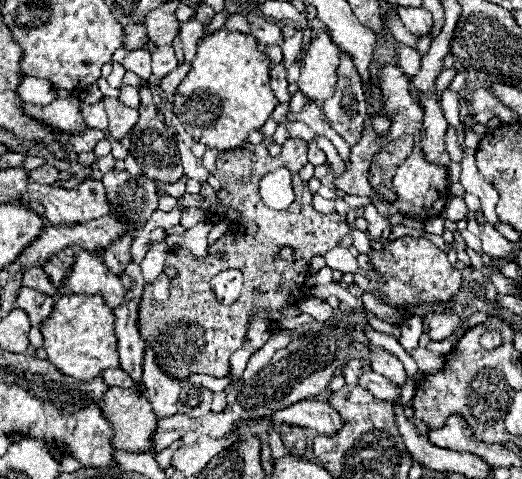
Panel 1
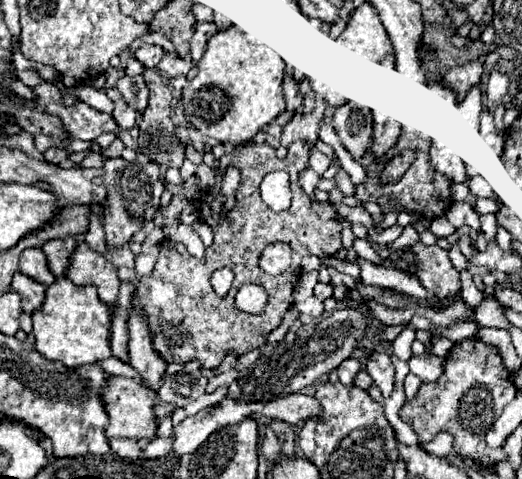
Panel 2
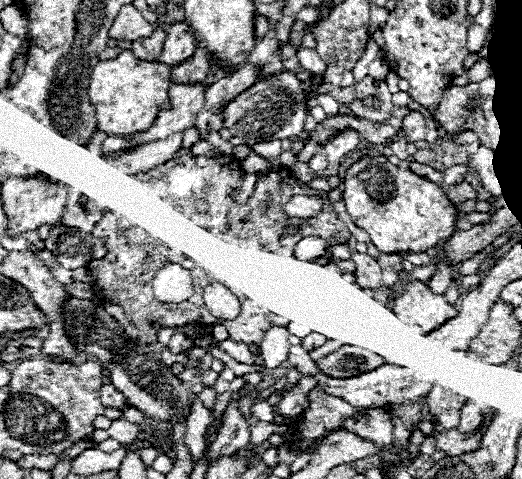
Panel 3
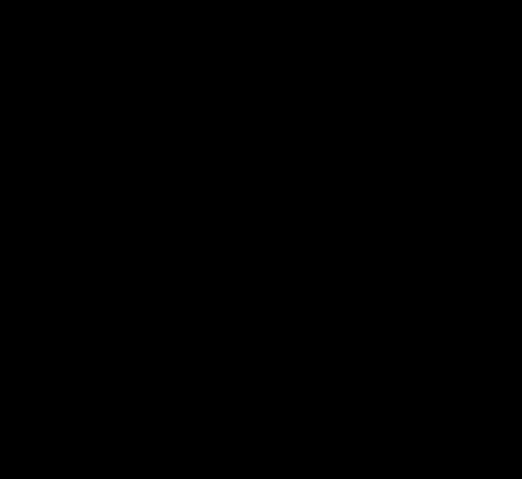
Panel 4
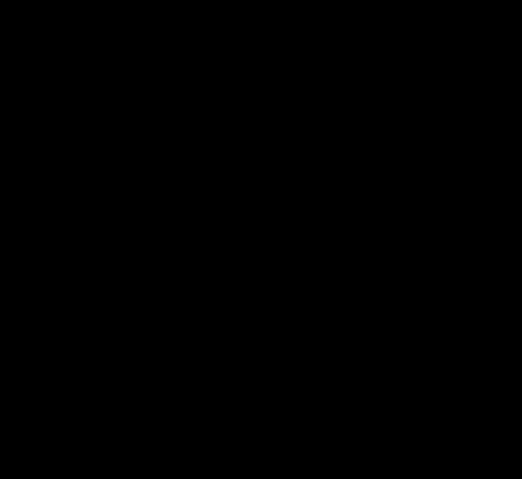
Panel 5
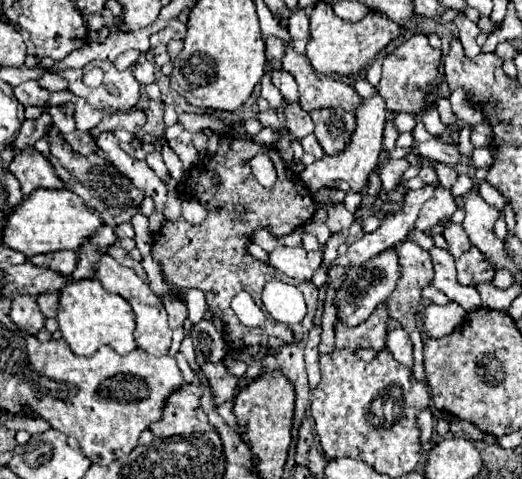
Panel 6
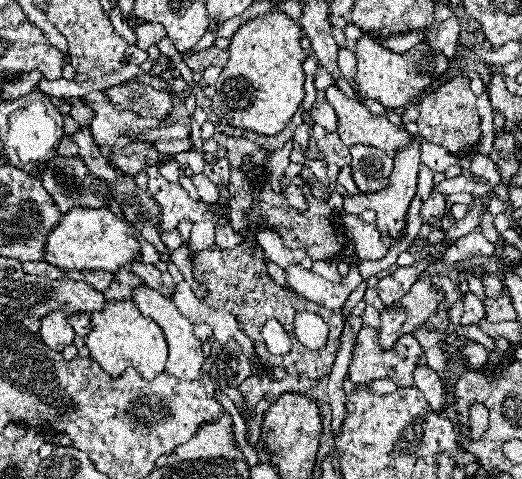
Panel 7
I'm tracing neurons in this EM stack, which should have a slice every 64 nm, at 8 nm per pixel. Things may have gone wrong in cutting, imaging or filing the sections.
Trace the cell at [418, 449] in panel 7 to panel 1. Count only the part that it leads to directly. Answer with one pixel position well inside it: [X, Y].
[367, 459]

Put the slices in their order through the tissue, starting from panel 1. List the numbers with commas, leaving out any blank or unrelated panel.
1, 2, 3, 6, 7

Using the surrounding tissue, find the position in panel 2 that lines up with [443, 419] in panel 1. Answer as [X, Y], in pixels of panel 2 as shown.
[428, 427]

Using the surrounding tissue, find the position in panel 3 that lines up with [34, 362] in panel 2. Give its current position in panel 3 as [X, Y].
[87, 56]

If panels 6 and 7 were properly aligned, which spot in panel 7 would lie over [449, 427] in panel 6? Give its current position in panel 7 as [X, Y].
[468, 466]

